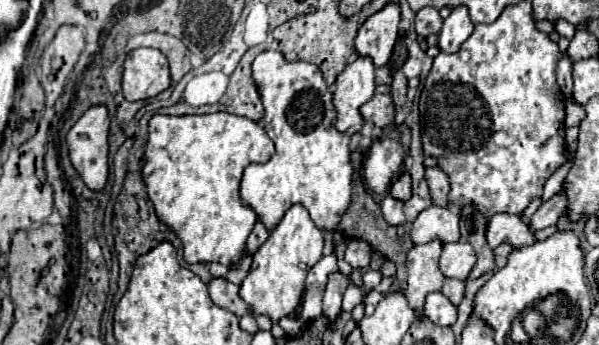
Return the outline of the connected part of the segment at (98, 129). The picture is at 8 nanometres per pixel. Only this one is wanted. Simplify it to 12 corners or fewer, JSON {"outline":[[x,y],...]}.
{"outline":[[106,106],[88,108],[66,136],[72,166],[96,192],[108,180]]}

